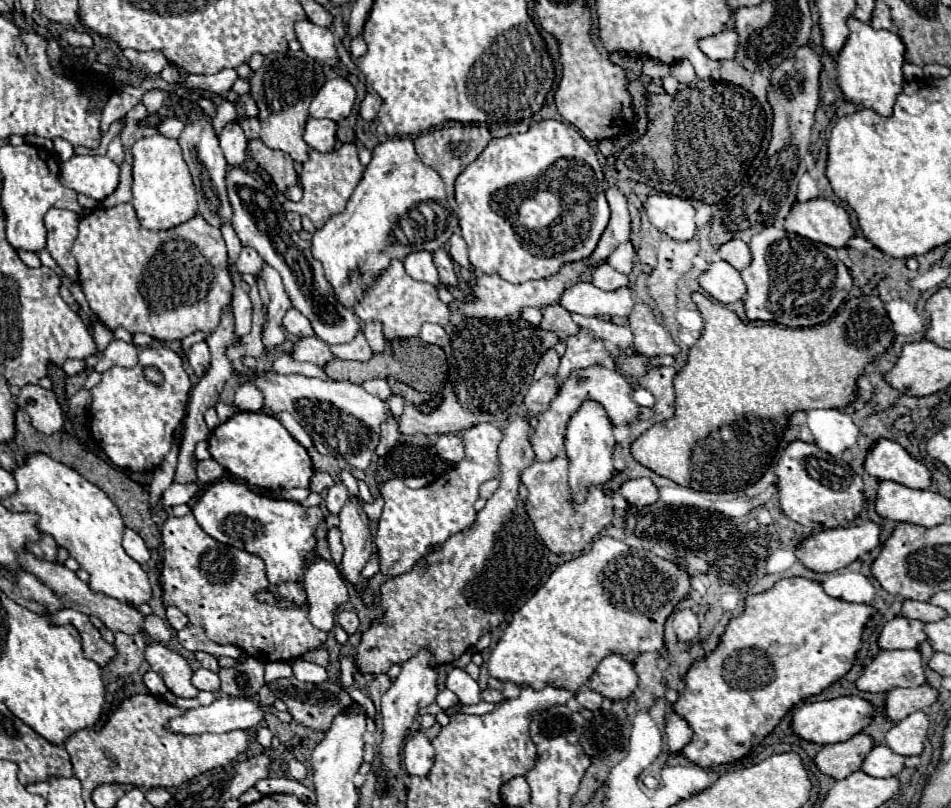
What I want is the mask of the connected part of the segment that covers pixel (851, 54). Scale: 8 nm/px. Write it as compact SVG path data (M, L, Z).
M849 17L849 39L837 57L837 71L839 71L839 87L847 101L855 105L863 105L873 109L875 113L889 117L895 105L897 95L903 91L903 41L889 31L877 31L867 23Z

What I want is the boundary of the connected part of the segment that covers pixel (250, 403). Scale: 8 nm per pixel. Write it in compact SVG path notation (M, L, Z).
M245 381L239 385L239 389L235 391L235 405L243 411L259 411L263 407L261 391L255 389L253 381Z

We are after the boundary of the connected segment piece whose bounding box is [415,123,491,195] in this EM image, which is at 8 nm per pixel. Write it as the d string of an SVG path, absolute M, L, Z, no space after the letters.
M469 123L469 125L455 125L455 127L425 131L415 139L415 149L417 149L417 155L425 161L425 165L429 165L441 175L447 187L447 193L453 195L453 185L457 175L479 157L479 153L487 147L489 141L491 141L491 135L485 123Z

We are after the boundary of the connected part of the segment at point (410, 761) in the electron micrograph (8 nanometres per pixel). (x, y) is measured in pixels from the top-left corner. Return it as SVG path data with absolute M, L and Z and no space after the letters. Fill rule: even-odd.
M421 731L415 733L403 747L403 765L409 775L427 777L433 767L433 759L435 759L433 745Z

